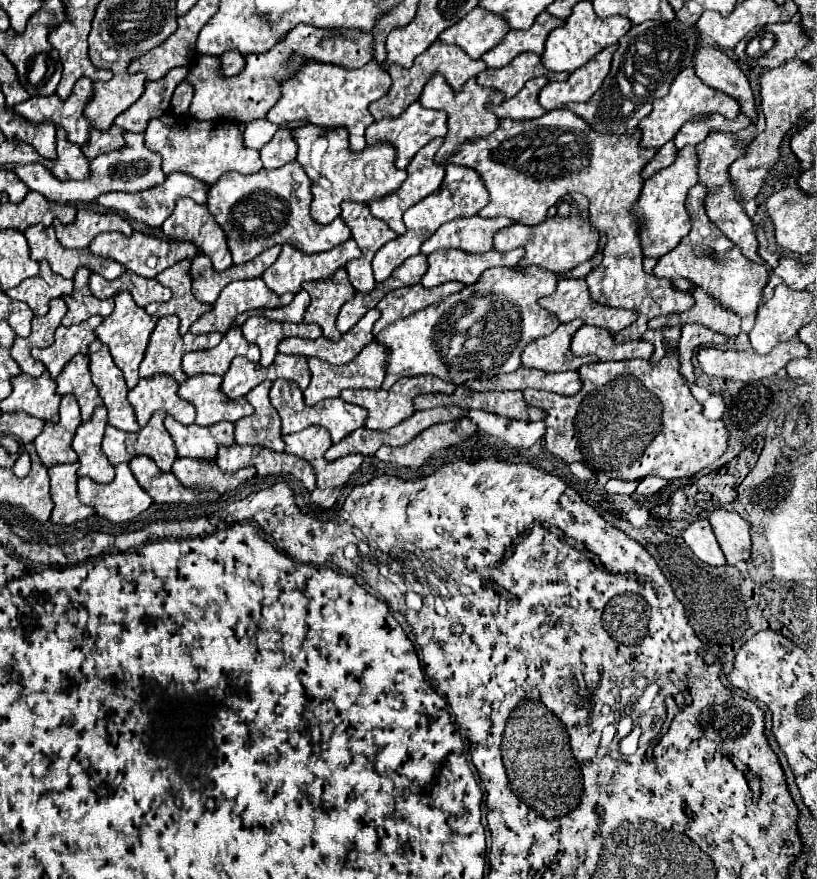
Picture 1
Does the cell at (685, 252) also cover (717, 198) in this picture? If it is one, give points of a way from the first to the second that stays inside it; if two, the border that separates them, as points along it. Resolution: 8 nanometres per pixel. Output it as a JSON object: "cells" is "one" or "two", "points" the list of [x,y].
{"cells":"two","points":[[699,184],[704,184],[704,187],[707,189],[704,207],[708,217],[733,244],[737,245],[737,248],[740,248],[744,257],[746,257]]}

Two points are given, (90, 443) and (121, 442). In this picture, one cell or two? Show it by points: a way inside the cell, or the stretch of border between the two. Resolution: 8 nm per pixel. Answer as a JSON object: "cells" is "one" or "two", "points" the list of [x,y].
{"cells":"two","points":[[107,425],[105,435],[101,444],[101,448],[102,451],[106,454],[108,461],[115,468]]}

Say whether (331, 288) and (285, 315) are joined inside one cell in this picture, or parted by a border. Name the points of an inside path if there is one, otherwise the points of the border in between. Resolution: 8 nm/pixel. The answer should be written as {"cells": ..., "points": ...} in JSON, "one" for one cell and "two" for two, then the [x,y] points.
{"cells":"two","points":[[303,288],[310,294],[311,297],[309,307],[308,309],[306,309],[306,312],[304,313],[303,322]]}

